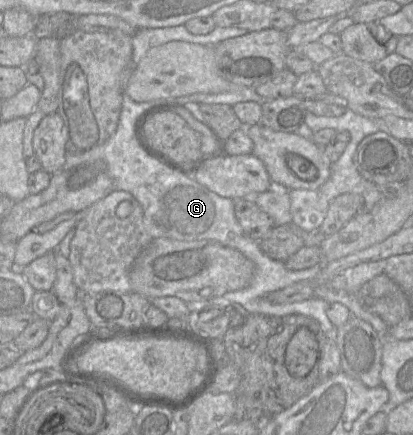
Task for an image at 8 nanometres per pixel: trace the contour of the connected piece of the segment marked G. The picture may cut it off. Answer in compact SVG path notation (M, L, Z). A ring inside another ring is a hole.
M242 87L235 92L218 94L195 93L172 99L158 99L147 102L135 102L126 92L123 92L122 107L115 133L102 145L82 153L73 154L66 151L63 168L72 168L85 162L103 160L107 164L108 173L113 182L113 190L123 190L132 194L143 209L144 226L152 238L171 238L183 241L213 240L224 246L240 251L255 264L255 272L249 286L244 289L225 293L224 300L238 303L249 313L260 313L269 316L285 316L301 314L317 320L327 337L336 341L337 328L327 317L327 304L337 302L350 310L351 314L369 324L381 336L388 336L389 326L377 315L367 312L359 304L355 294L346 290L335 290L330 285L320 285L314 290L313 297L293 303L274 304L265 298L273 291L281 290L296 282L310 280L321 270L323 264L318 264L303 270L290 270L285 262L268 257L260 248L259 241L245 235L235 216L235 201L210 191L199 184L193 177L186 177L173 171L154 159L141 145L137 133L137 125L142 115L155 105L174 103L213 103L227 104L231 107L239 102L254 101L262 104L264 101L254 88Z

